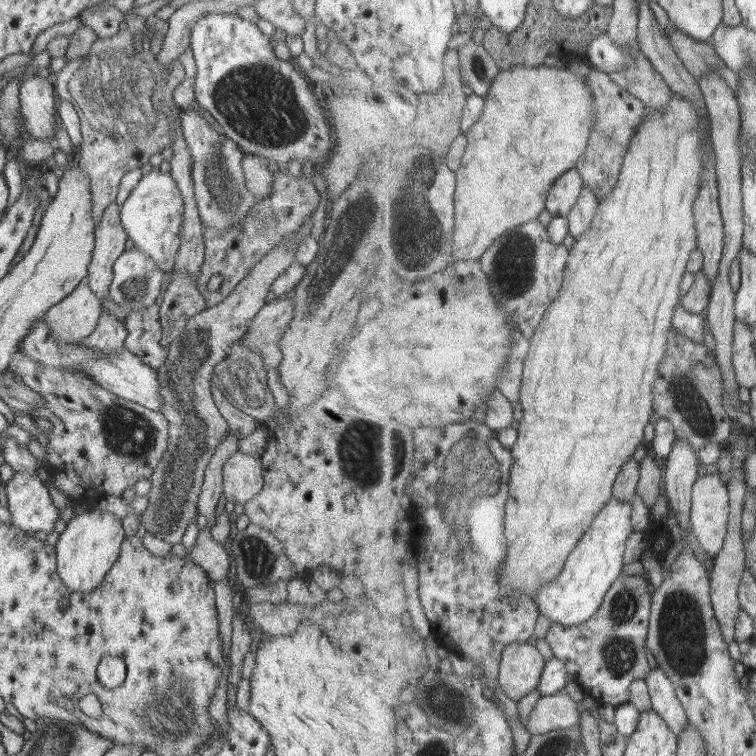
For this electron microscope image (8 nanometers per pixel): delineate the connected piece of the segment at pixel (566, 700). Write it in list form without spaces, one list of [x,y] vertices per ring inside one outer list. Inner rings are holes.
[[[567,691],[555,695],[544,695],[540,700],[528,731],[532,735],[549,734],[554,730],[568,729],[582,724],[583,713],[580,702]]]

